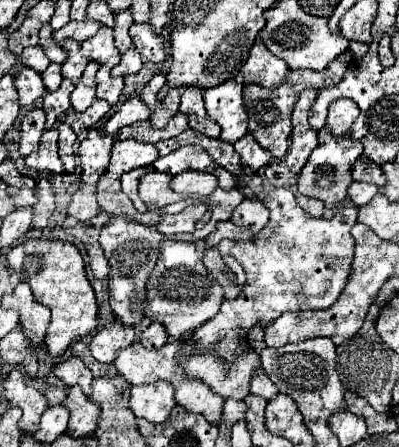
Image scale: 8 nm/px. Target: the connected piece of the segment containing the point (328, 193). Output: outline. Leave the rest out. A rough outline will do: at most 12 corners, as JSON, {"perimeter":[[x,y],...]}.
{"perimeter":[[328,107],[328,125],[298,177],[298,191],[340,203],[362,143],[348,137],[360,109]]}

